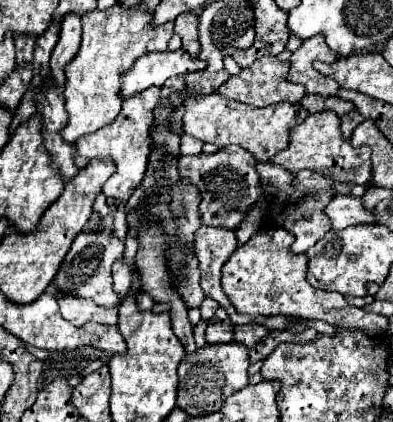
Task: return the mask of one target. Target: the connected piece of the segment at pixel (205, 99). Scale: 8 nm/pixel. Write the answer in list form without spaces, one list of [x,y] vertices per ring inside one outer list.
[[[208,94],[208,96],[188,96],[184,100],[184,132],[202,140],[216,144],[218,148],[236,144],[244,150],[250,150],[258,162],[268,162],[276,152],[288,146],[288,130],[292,126],[298,126],[308,112],[300,104],[276,104],[266,108],[254,108],[248,104],[238,104],[236,100],[222,98],[220,94]]]

